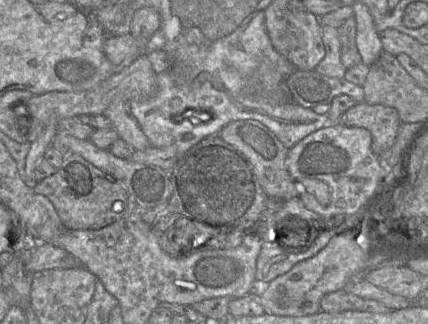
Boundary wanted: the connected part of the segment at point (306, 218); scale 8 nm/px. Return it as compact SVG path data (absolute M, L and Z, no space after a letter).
M291 198L284 201L281 210L275 213L277 242L287 252L304 252L313 244L319 234L324 231L324 218L307 209L300 198Z

